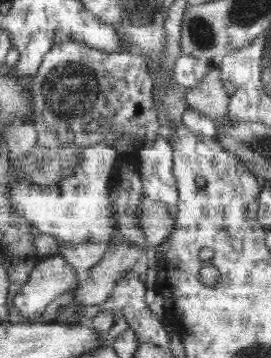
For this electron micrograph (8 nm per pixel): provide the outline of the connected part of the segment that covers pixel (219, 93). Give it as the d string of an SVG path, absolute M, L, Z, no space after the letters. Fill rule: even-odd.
M212 64L210 70L199 80L196 86L185 93L185 107L205 114L218 125L225 122L228 112L229 94L221 81L221 70Z

